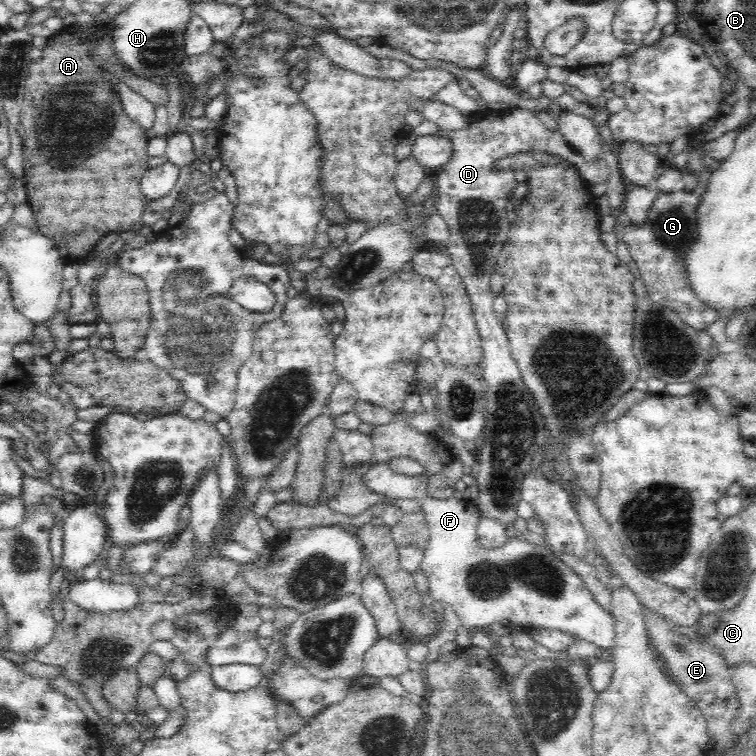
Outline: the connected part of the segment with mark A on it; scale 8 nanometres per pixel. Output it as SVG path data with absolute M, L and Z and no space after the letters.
M71 20L67 21L67 24L62 28L54 38L50 38L48 40L48 47L43 50L44 55L42 56L41 60L38 60L37 62L34 62L30 67L29 67L29 72L28 75L26 76L26 100L24 100L24 103L22 105L22 110L21 110L21 115L20 115L20 120L21 120L21 125L24 127L24 135L21 139L21 149L23 150L23 160L24 160L24 167L25 167L25 174L23 176L24 178L24 184L26 185L26 189L28 189L28 198L27 198L27 203L28 203L28 209L30 214L32 216L35 216L35 220L37 222L37 228L38 230L42 233L45 234L48 238L53 239L55 243L57 243L57 247L59 248L59 253L61 254L62 260L65 261L79 261L82 260L84 257L87 257L90 253L92 253L98 244L98 242L102 239L103 236L106 236L106 234L110 232L124 232L125 230L134 230L136 232L139 232L142 230L142 226L145 226L144 223L142 222L142 213L144 210L146 210L146 207L148 204L152 201L149 198L146 198L142 194L141 191L141 178L144 176L144 173L148 171L148 166L147 166L147 146L151 144L152 142L150 139L147 137L146 130L143 129L139 124L136 124L133 120L130 120L123 111L122 105L120 101L120 97L118 97L118 92L116 92L116 89L114 89L114 86L108 85L111 80L110 73L106 72L106 70L102 70L101 68L104 68L104 64L119 64L119 66L123 66L125 68L125 72L131 72L132 78L136 77L132 71L130 71L130 68L126 67L118 57L116 57L116 53L114 53L114 35L112 35L112 26L104 26L104 27L96 27L96 31L94 33L85 33L84 31L80 31L76 28L76 26L73 24Z

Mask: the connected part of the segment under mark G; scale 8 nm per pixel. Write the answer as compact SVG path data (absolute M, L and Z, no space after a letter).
M682 189L673 193L663 193L654 199L651 206L652 215L645 223L626 223L623 241L632 260L636 262L648 297L676 311L688 326L704 330L718 320L718 311L696 297L692 285L686 280L686 269L682 264L684 248L690 248L694 242L698 204L700 194L697 190Z

